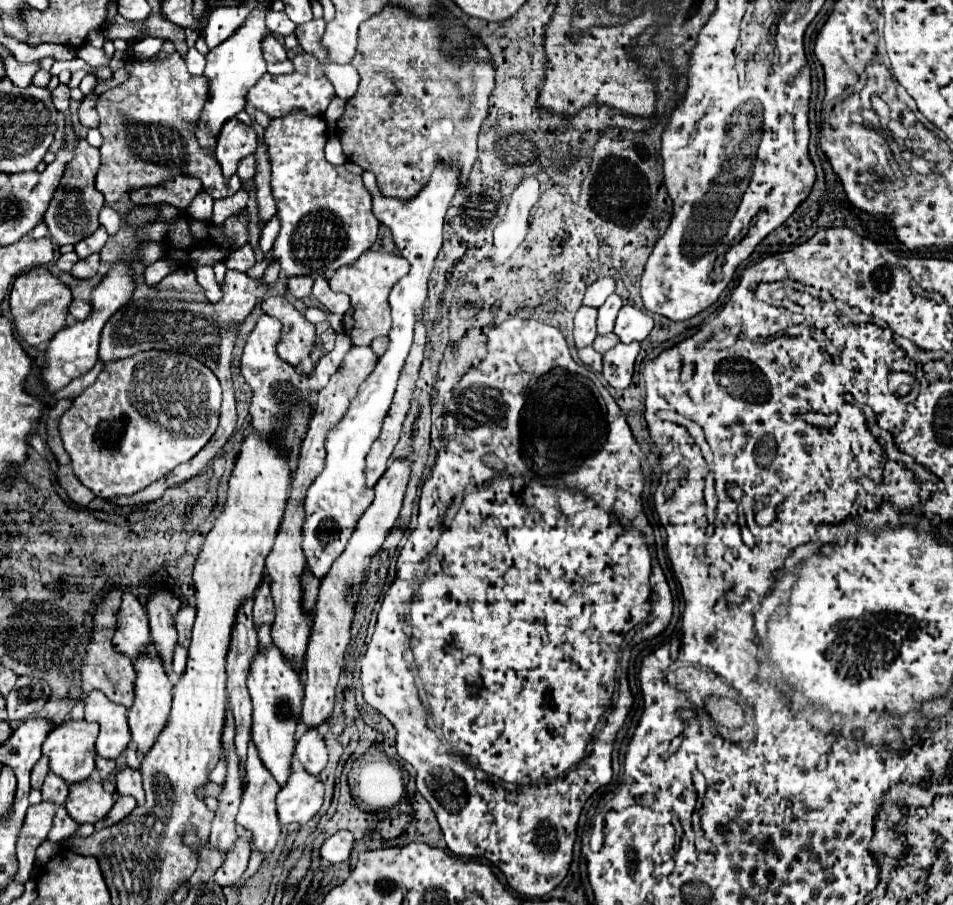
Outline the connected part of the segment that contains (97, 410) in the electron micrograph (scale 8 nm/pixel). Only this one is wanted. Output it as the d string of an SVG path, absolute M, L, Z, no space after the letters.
M148 350L126 360L106 362L92 386L88 386L60 418L60 434L72 458L72 470L96 496L132 496L178 464L194 458L218 428L222 388L218 378L202 362L186 354Z

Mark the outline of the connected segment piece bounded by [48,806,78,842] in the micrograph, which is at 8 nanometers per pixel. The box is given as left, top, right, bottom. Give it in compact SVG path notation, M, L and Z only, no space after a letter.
M58 806L56 810L56 816L54 816L54 824L52 824L52 830L48 834L48 840L52 842L60 842L64 838L68 838L70 834L74 834L78 828L78 824L70 818L70 814L66 812L64 806Z

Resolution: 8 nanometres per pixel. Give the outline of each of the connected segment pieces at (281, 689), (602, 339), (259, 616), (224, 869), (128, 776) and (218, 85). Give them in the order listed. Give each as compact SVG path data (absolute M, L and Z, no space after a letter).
M270 646L264 652L256 654L256 660L250 668L248 690L254 704L254 724L252 724L252 740L258 750L258 756L264 768L274 776L280 786L286 786L292 774L294 746L296 746L296 728L304 700L304 686L300 676L282 660L280 650Z
M604 334L604 336L596 336L596 340L594 340L594 350L596 352L600 352L600 354L604 354L606 350L610 350L614 344L618 344L620 342L620 338L616 336L616 334Z
M262 580L254 594L254 628L274 624L274 600L270 594L270 580Z
M240 838L238 844L230 850L230 856L226 856L226 862L216 870L214 882L220 884L222 888L234 886L246 872L248 858L250 858L250 844L248 844L248 840Z
M124 768L116 776L116 788L120 796L132 796L142 806L144 804L144 788L142 788L142 776L138 770Z
M266 2L266 6L256 6L248 18L242 22L242 26L238 30L234 30L234 34L230 38L226 38L222 44L218 44L216 48L212 48L206 54L206 68L204 68L204 76L210 80L210 96L208 102L200 114L198 120L198 142L206 148L214 148L216 146L216 136L222 128L222 124L230 118L234 118L240 110L244 110L246 106L246 92L248 88L252 88L260 76L266 74L266 60L262 56L262 40L270 34L268 26L266 26L266 14L270 12L272 2Z

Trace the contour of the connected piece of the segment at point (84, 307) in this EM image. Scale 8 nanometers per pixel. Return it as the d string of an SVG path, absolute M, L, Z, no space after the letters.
M74 300L74 302L70 304L70 314L72 314L76 320L80 320L80 322L84 322L84 320L90 316L90 312L92 312L92 306L90 306L88 302Z

